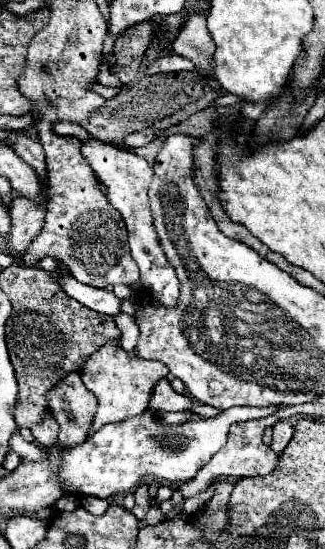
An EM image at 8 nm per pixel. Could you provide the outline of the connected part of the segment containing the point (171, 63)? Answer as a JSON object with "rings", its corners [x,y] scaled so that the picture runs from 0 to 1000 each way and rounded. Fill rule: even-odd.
{"rings":[[[535,95],[529,98],[511,98],[511,102],[492,102],[468,117],[449,120],[449,135],[542,131],[542,128],[609,128],[609,124],[591,113],[578,113],[578,109],[548,109],[548,102]]]}

